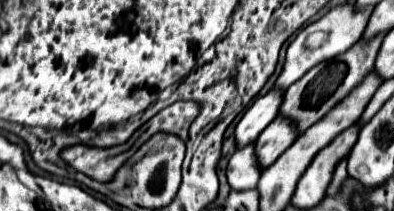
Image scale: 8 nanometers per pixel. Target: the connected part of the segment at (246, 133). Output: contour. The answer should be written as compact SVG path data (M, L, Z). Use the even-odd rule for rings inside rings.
M273 87L267 95L255 99L255 103L245 111L241 121L237 123L237 147L253 143L261 135L261 131L279 115L279 101L283 101L283 93L285 91Z

